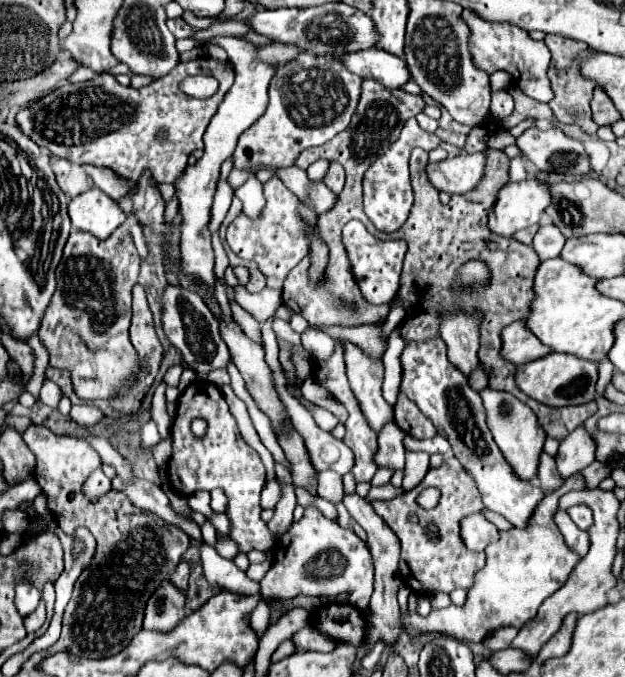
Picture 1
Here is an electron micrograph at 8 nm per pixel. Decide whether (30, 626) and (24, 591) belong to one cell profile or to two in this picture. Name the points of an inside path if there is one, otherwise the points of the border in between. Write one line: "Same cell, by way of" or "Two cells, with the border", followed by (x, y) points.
Two cells, with the border (24, 617), (28, 617), (29, 614), (32, 614), (38, 608), (40, 600)

